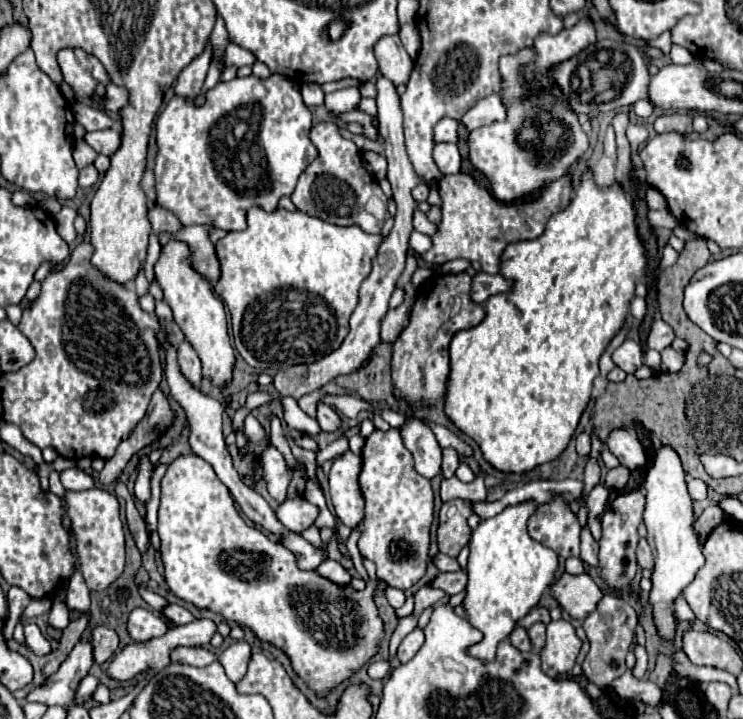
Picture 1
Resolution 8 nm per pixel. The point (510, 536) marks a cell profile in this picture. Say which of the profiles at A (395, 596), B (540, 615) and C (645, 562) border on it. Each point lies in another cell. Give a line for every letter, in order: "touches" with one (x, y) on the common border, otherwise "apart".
A: apart
B: touches (526, 614)
C: apart

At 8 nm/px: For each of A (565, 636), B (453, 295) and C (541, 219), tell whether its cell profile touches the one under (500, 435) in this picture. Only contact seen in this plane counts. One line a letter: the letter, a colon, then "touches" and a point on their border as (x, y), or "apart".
A: apart
B: touches (450, 342)
C: touches (539, 235)

